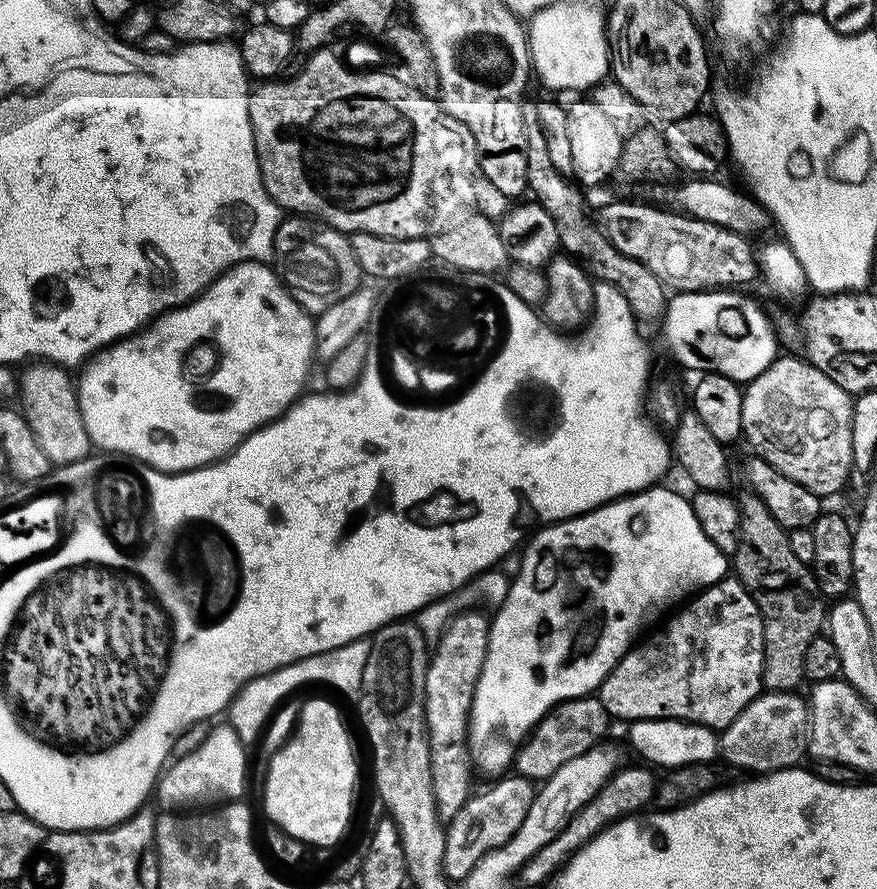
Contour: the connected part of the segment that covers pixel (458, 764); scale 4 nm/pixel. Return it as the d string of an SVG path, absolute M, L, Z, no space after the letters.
M480 610L459 612L444 627L444 631L435 641L426 670L424 717L430 746L430 774L434 782L436 809L441 820L445 822L458 814L458 810L473 791L471 776L474 765L468 750L468 719L472 713L474 690L486 662L490 638L489 617L476 611Z

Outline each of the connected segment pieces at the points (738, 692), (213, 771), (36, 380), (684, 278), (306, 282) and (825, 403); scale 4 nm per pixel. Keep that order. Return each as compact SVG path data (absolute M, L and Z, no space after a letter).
M725 578L709 584L680 610L677 616L667 617L668 625L661 632L629 647L600 683L600 701L613 721L685 720L722 730L760 695L764 627L758 606L742 582Z
M213 727L209 736L202 742L202 746L198 746L198 750L186 754L186 758L176 760L157 779L154 800L157 800L164 810L188 810L191 809L188 808L191 804L212 806L217 802L239 801L243 797L240 795L244 792L244 771L248 768L244 752L246 746L238 738L235 728Z
M41 360L27 365L22 371L23 374L21 372L18 378L20 400L25 406L22 408L22 414L35 433L49 463L56 466L72 464L89 455L92 443L81 421L76 400L77 391L69 378L71 375L60 365Z
M616 200L597 210L594 223L609 244L650 270L654 278L664 283L665 289L676 294L702 292L740 286L736 284L748 284L757 279L757 257L745 235L733 232L724 224L696 220L683 212L652 204Z
M288 214L274 234L274 271L281 284L310 314L326 311L334 302L346 298L361 287L362 273L354 258L352 241L322 220L303 214Z
M777 355L776 361L762 370L758 378L747 381L743 389L742 436L756 451L753 453L774 466L774 470L786 474L786 478L794 478L798 486L806 486L806 490L815 496L827 498L843 488L848 472L853 471L851 428L854 400L850 393L838 386L838 382L830 382L825 372L797 356Z

